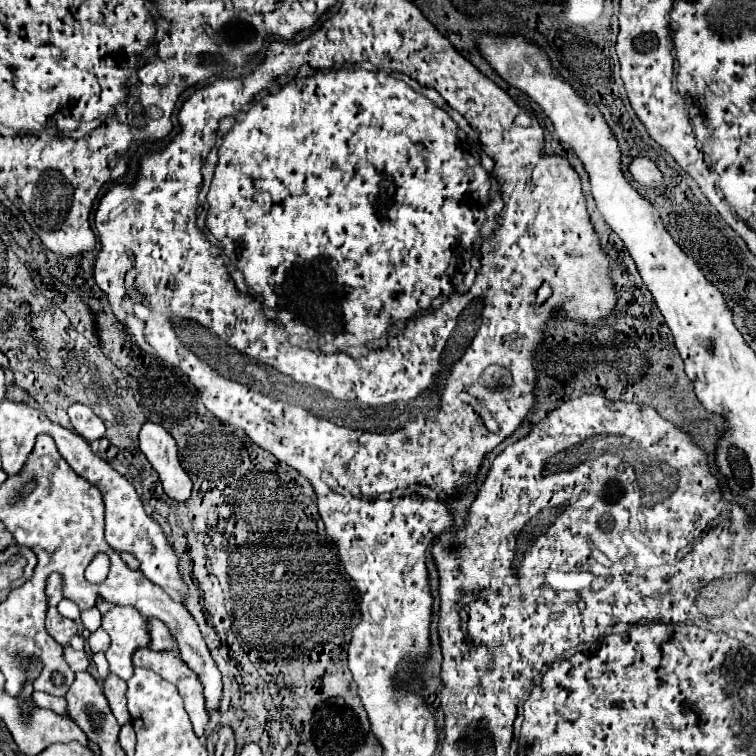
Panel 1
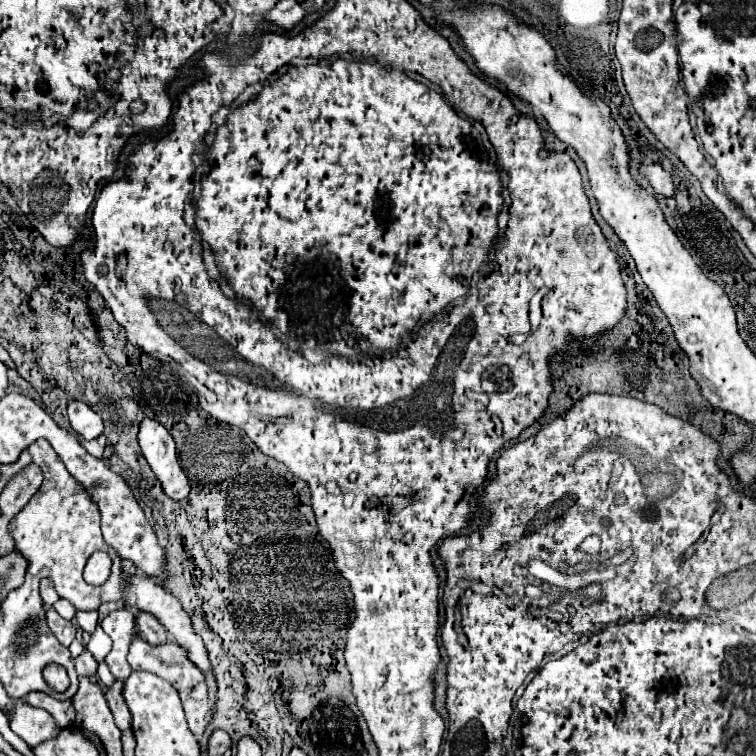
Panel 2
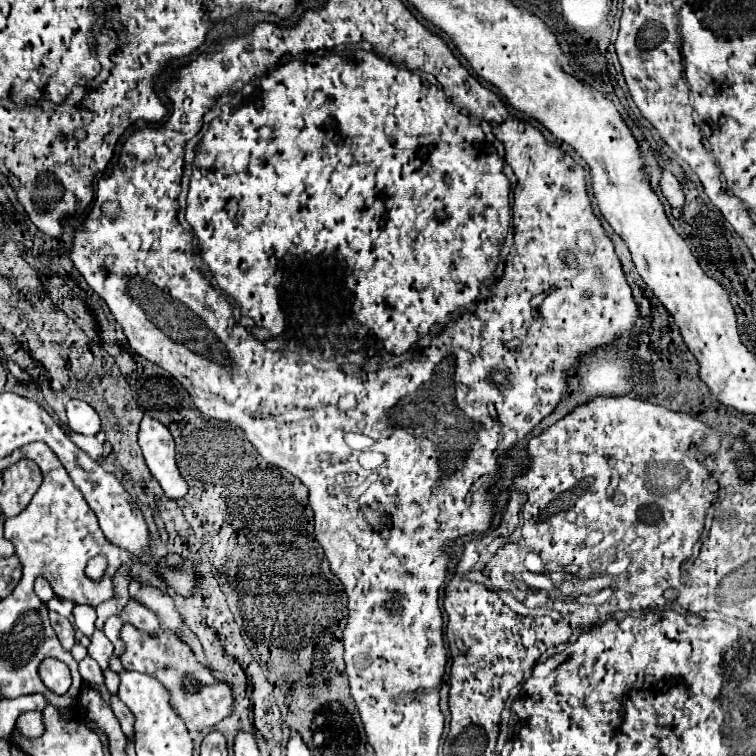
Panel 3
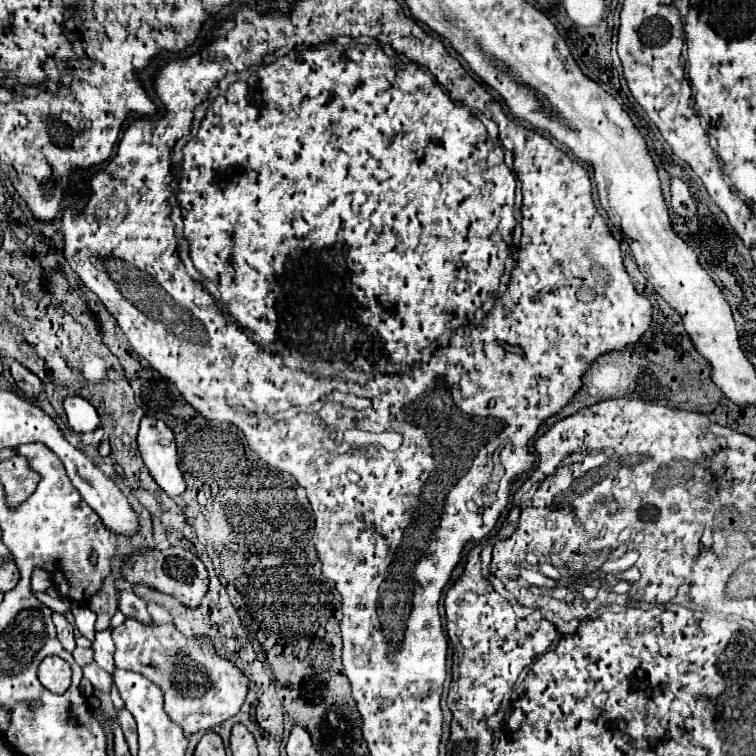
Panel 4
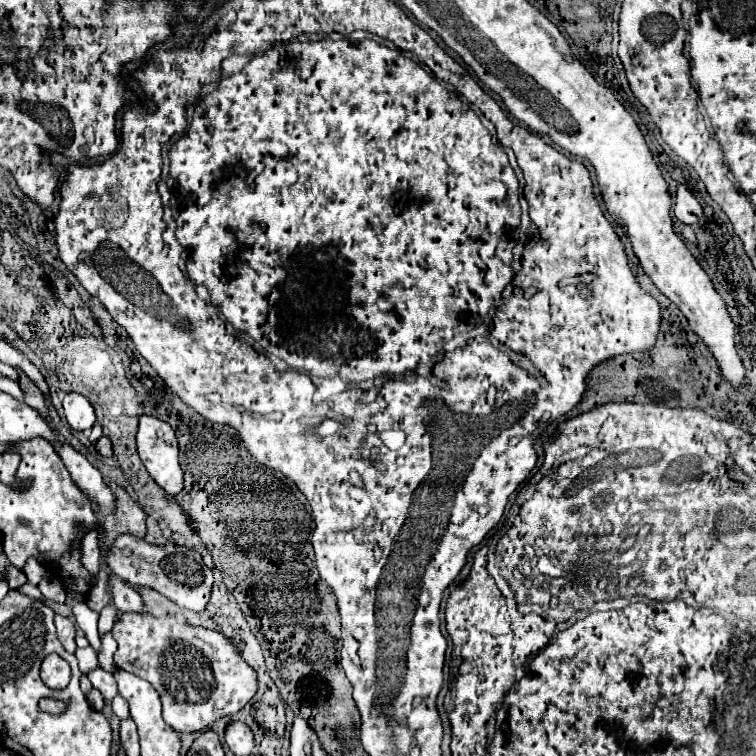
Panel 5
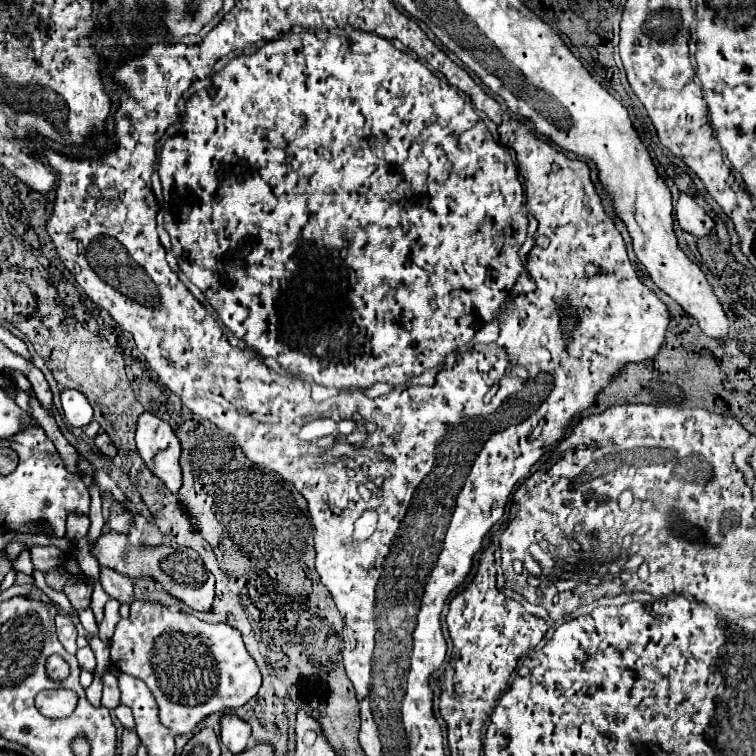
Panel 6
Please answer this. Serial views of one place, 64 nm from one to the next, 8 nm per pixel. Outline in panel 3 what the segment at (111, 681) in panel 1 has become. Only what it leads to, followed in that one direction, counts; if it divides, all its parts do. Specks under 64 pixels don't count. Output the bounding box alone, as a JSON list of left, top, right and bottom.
[110,696,134,738]

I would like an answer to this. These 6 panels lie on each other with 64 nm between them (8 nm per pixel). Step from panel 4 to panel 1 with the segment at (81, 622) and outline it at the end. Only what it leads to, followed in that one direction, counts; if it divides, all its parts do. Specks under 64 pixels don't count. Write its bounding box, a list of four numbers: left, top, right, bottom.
[82,606,100,632]

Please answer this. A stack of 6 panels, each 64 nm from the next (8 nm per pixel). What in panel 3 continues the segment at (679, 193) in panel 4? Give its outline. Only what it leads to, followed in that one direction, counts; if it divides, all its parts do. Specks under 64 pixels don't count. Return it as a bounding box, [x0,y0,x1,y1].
[658,170,684,208]

